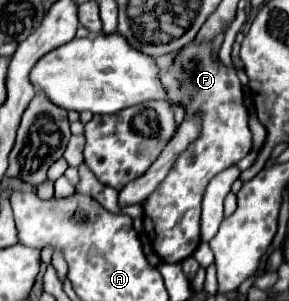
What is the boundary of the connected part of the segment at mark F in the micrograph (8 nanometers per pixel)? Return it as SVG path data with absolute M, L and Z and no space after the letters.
M191 41L185 47L181 47L173 57L173 67L161 75L161 83L167 87L167 101L171 105L179 105L185 111L185 117L199 115L201 117L201 133L195 141L189 143L187 151L183 151L167 177L161 181L161 185L141 203L143 207L143 227L145 233L153 245L153 251L159 255L161 261L177 263L193 255L199 239L199 223L201 223L201 199L205 193L207 183L223 169L239 163L249 151L251 151L251 131L247 127L247 107L243 103L243 87L237 77L235 69L225 67L225 63L217 57L213 51L211 41Z

